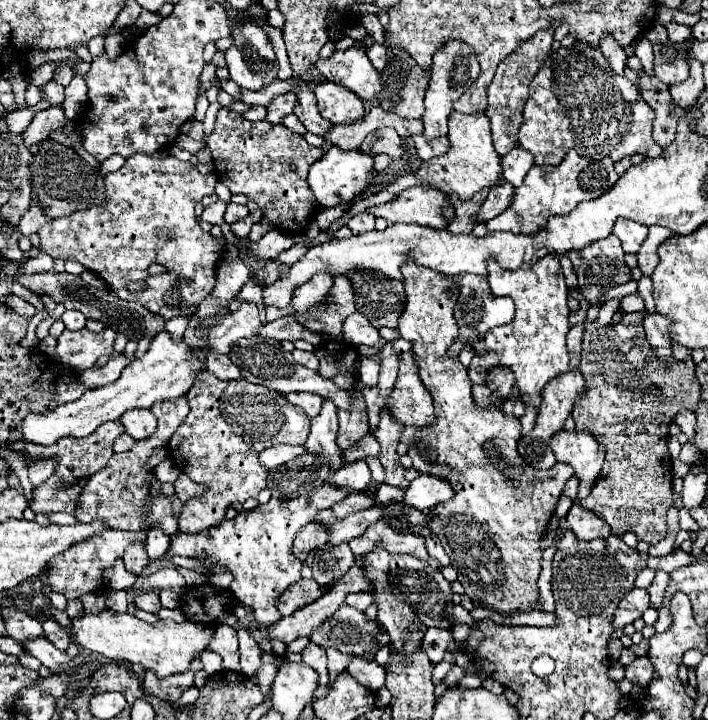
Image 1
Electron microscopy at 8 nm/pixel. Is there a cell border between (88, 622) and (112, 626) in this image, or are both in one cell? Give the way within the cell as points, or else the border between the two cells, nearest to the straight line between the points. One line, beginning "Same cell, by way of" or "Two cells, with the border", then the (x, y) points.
Same cell, by way of (100, 628)

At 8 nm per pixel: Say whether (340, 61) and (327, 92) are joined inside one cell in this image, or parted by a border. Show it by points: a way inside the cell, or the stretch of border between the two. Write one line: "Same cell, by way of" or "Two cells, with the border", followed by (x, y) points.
Two cells, with the border (323, 80), (332, 81), (337, 83), (337, 85), (350, 89), (364, 101)

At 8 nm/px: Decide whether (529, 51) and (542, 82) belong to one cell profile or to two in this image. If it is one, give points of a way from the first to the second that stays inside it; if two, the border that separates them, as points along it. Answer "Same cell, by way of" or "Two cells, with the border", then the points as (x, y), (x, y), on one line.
Two cells, with the border (518, 146), (519, 129), (523, 124), (523, 109), (529, 98), (529, 85), (532, 83), (537, 71), (543, 66), (545, 59), (549, 56), (554, 46)

